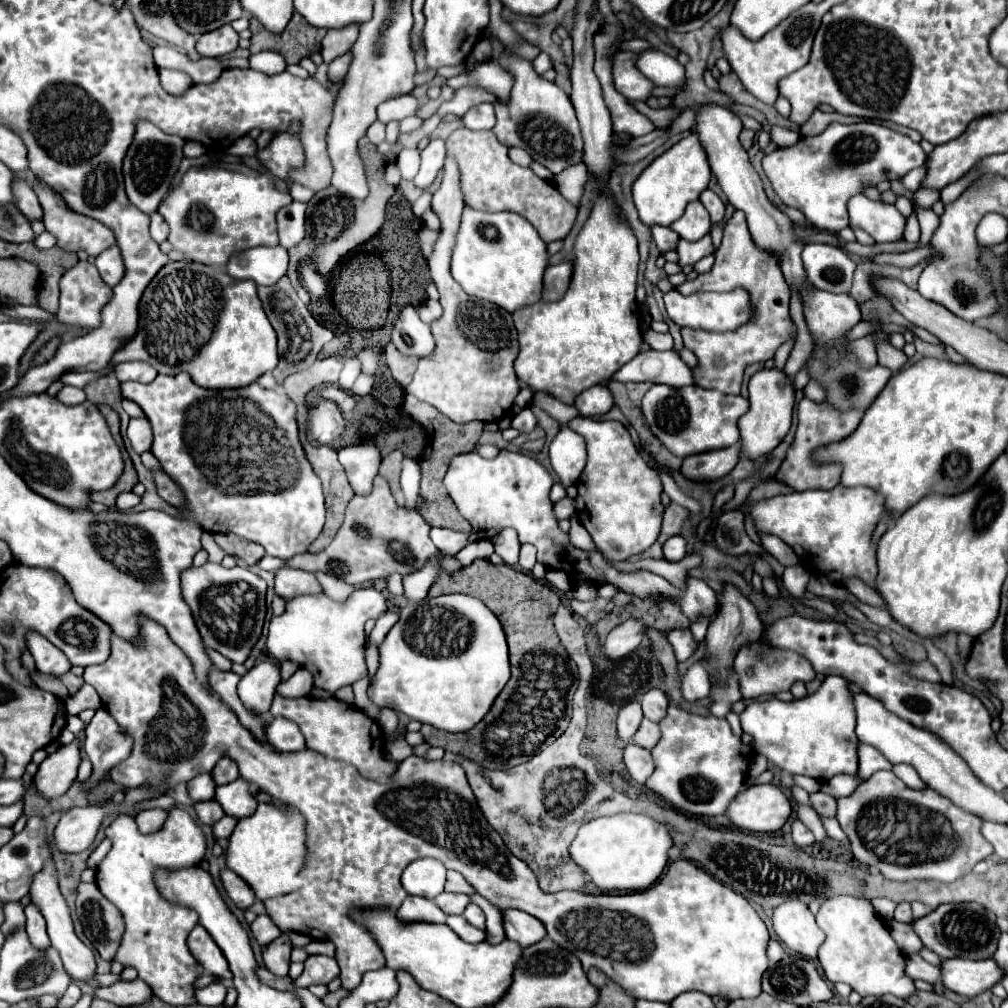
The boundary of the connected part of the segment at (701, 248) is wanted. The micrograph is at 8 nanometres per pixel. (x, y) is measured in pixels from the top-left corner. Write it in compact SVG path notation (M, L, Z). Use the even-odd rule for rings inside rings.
M703 236L697 242L687 242L687 240L679 240L677 244L677 254L679 254L679 264L687 266L687 264L695 264L701 258L713 254L713 244L711 244L711 236Z

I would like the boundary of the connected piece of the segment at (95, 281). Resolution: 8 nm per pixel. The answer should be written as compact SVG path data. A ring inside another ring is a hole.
M79 261L77 266L67 270L61 276L59 290L61 290L59 312L57 312L59 322L69 324L69 326L83 326L83 328L97 328L99 326L99 322L101 322L99 312L113 296L111 288L101 280L97 268L93 264L91 266L91 263L88 261Z

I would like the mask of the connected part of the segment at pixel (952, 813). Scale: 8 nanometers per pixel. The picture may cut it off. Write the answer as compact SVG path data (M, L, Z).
M875 772L853 794L839 798L837 806L837 820L849 836L853 856L877 866L889 880L953 882L993 854L993 846L981 836L979 816L957 808L937 790L907 788L893 772Z

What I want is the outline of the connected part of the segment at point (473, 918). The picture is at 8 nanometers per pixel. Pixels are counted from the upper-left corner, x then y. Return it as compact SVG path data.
M469 904L469 906L465 908L463 916L465 916L465 920L467 920L469 924L473 924L475 928L481 928L481 930L485 930L485 914L481 912L481 908L479 908L479 906L475 906L475 904Z

